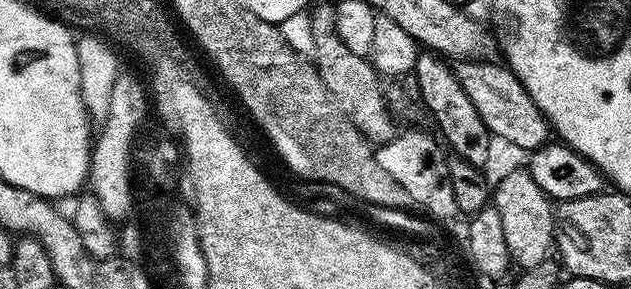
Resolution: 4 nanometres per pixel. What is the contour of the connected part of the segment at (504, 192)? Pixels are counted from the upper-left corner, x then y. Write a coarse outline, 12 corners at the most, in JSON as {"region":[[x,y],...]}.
{"region":[[523,167],[494,186],[512,262],[544,264],[555,209]]}

